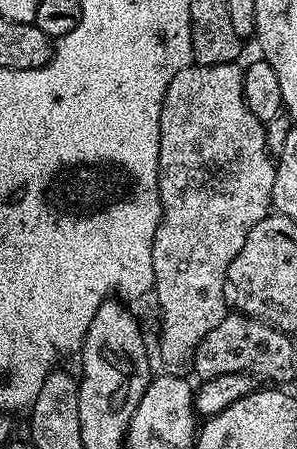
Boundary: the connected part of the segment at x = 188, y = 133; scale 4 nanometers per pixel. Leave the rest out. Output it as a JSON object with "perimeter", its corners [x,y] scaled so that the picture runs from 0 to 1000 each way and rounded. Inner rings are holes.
{"perimeter":[[[795,138],[761,143],[707,143],[704,147],[667,147],[640,143],[613,151],[572,178],[572,196],[559,196],[559,214],[539,252],[539,336],[532,339],[532,428],[545,454],[545,481],[532,499],[532,517],[519,526],[512,568],[519,570],[519,657],[525,673],[539,679],[539,806],[556,826],[596,837],[620,837],[646,824],[653,797],[667,784],[667,766],[754,708],[774,690],[774,664],[761,648],[771,644],[768,608],[774,588],[788,588],[788,570],[815,561],[815,543],[828,543],[828,526],[842,526],[842,508],[869,499],[869,490],[902,483],[916,468],[916,430],[923,428],[923,392],[929,390],[929,363],[923,345],[902,330],[892,274],[842,249],[842,241],[822,220],[822,160]]]}

